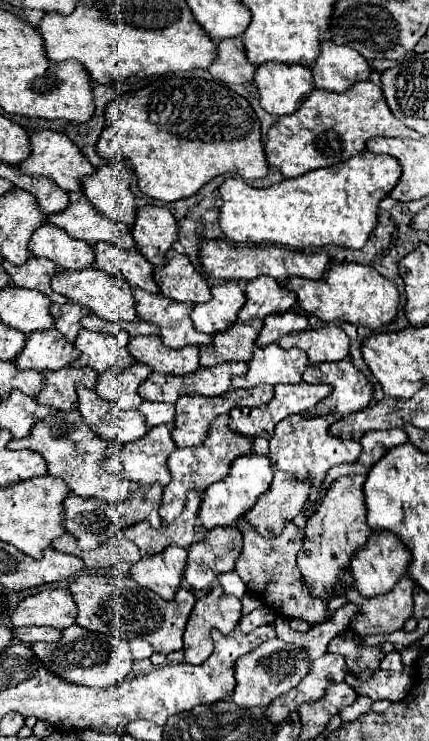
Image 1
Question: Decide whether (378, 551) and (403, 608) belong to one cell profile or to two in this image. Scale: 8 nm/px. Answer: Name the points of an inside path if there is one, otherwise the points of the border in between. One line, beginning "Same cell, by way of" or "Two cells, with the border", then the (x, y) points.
Two cells, with the border (349, 571), (352, 574), (353, 587), (365, 599), (372, 599), (373, 597), (390, 593), (403, 577), (408, 576)

